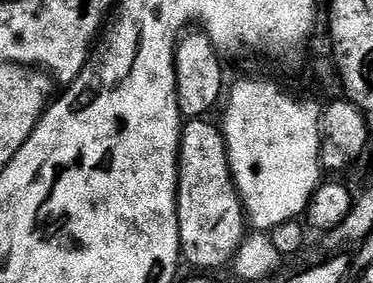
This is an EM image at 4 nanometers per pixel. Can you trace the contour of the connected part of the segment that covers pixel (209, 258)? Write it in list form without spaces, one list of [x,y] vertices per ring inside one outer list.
[[[206,118],[190,120],[183,128],[183,145],[179,149],[179,232],[183,249],[182,258],[195,267],[223,267],[232,262],[249,235],[249,220],[243,199],[231,171],[224,134]]]

